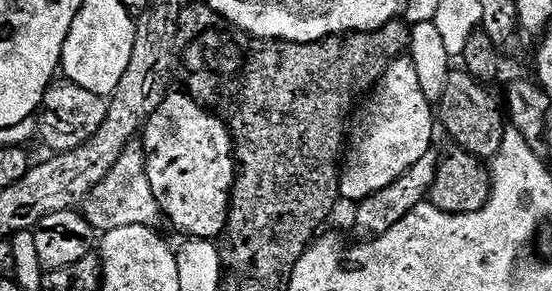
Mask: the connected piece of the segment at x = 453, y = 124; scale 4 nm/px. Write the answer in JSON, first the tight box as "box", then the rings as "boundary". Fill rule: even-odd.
{"box":[436,69,508,161],"boundary":[[[464,69],[451,70],[448,89],[444,89],[444,97],[436,104],[436,111],[440,116],[441,130],[443,127],[450,134],[455,148],[466,151],[469,155],[474,155],[483,161],[490,161],[502,147],[508,123],[499,100],[497,103],[485,90],[489,91]]]}

